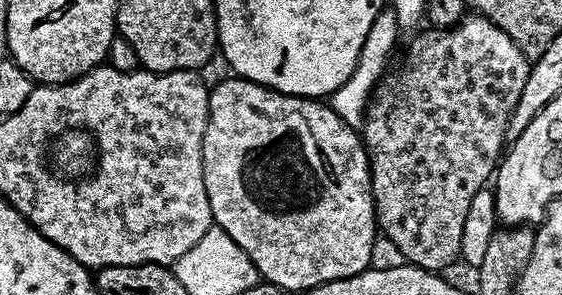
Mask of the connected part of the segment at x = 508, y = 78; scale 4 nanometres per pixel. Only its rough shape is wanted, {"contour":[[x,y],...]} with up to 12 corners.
{"contour":[[418,33],[365,110],[380,233],[445,272],[530,59]]}

